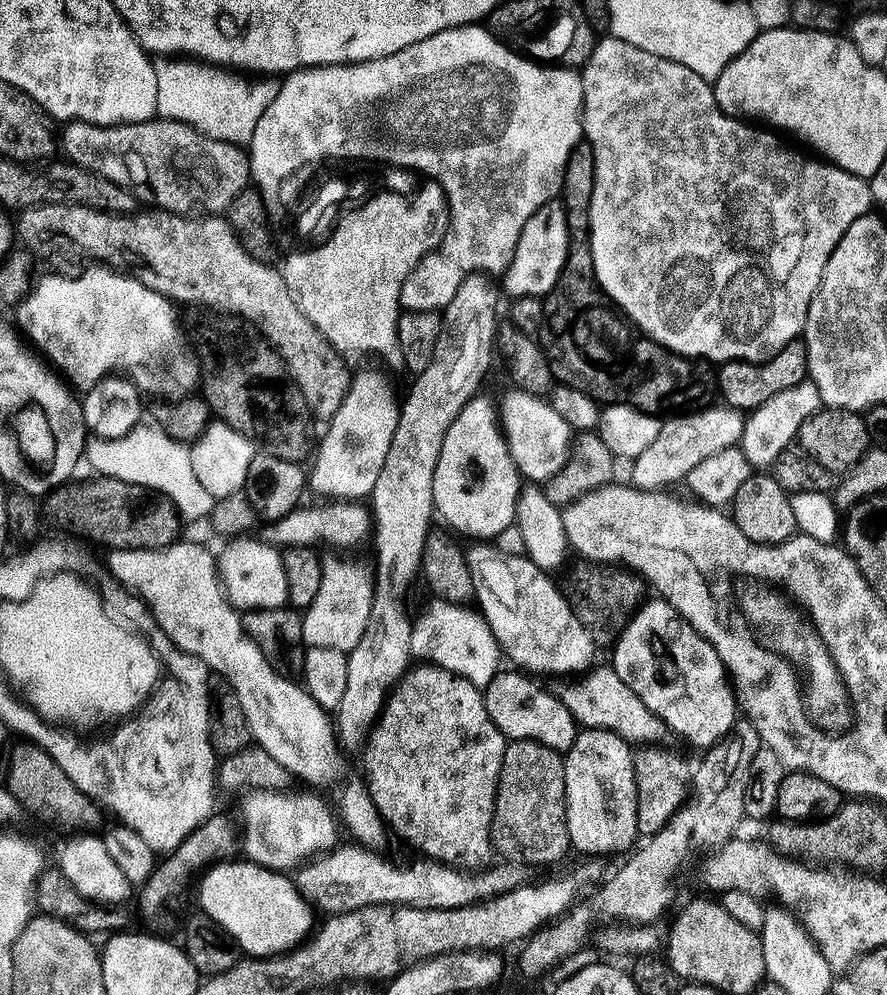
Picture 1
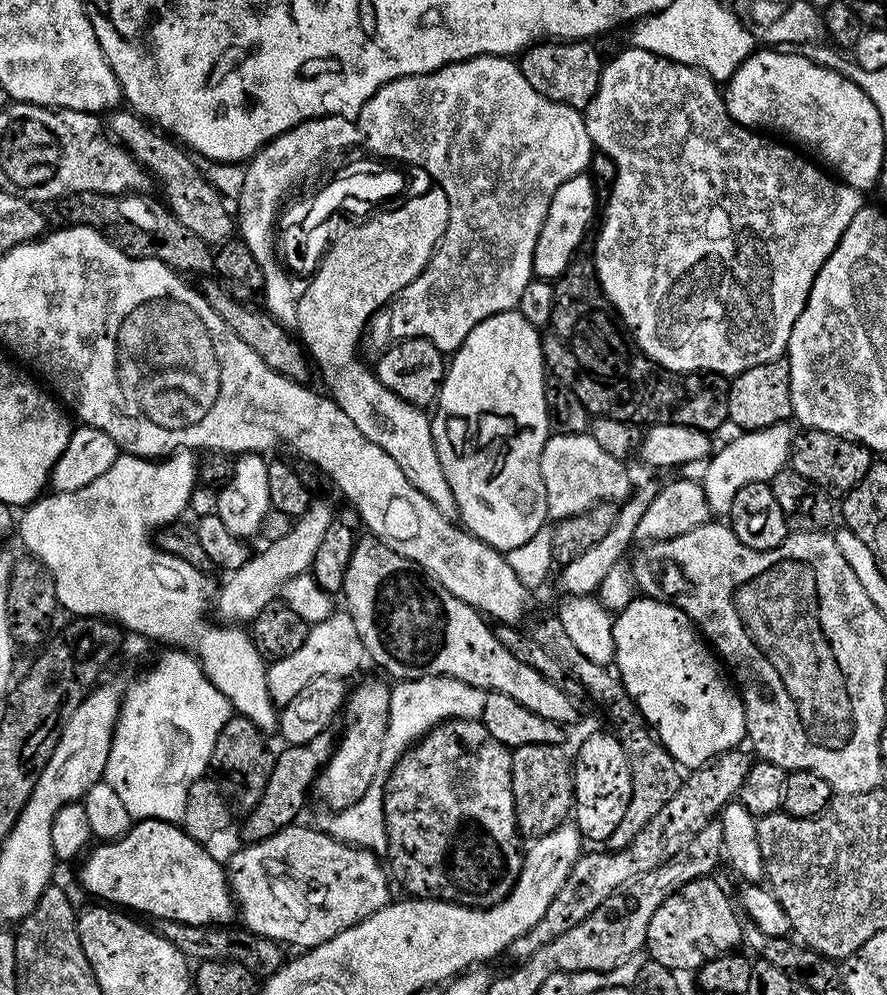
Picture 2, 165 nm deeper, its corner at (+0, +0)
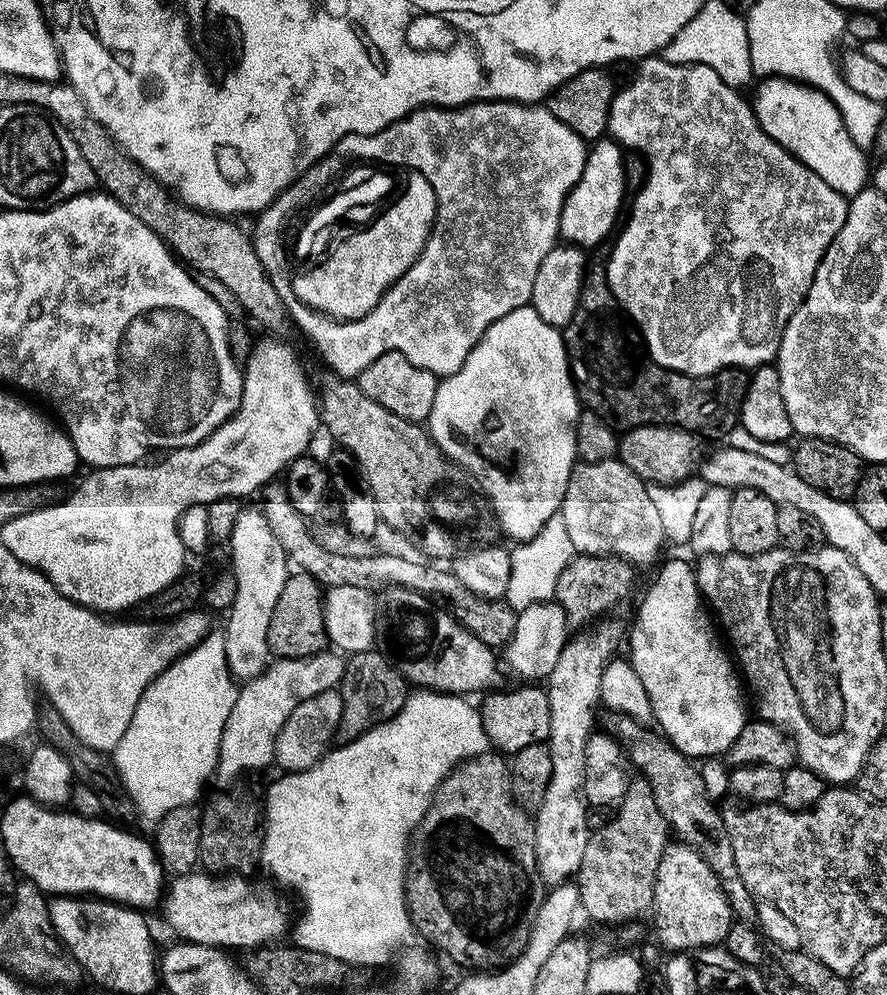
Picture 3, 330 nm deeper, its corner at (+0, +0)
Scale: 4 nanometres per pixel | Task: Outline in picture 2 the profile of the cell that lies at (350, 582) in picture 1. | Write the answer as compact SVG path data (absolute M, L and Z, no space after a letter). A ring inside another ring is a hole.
M336 610L322 622L311 625L308 629L306 642L281 660L273 660L267 665L268 689L272 695L272 702L277 706L283 706L306 686L306 682L314 682L314 678L323 676L339 676L348 678L351 672L360 668L360 663L365 663L366 653L362 646L362 638L358 638L358 629L348 617L347 611Z

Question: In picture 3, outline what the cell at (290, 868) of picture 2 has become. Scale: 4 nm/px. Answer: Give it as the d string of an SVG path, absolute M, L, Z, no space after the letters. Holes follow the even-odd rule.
M206 872L177 875L165 893L162 909L169 926L187 943L210 945L233 950L254 950L280 937L286 928L283 912L268 898L248 896L248 884L244 876L210 875Z

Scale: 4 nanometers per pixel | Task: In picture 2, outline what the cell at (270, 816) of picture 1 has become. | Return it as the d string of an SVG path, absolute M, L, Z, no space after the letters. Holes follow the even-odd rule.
M378 678L362 681L349 693L344 707L344 719L348 724L339 735L336 749L328 764L321 769L314 785L315 793L324 794L325 802L337 812L360 801L366 790L377 779L380 760L384 758L384 740L388 735L391 687Z

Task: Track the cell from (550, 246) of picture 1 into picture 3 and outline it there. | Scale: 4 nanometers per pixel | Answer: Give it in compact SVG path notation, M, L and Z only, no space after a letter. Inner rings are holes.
M601 138L587 149L582 174L562 206L560 236L577 248L591 250L595 244L602 243L608 235L613 235L621 219L620 204L624 203L624 152L615 140Z

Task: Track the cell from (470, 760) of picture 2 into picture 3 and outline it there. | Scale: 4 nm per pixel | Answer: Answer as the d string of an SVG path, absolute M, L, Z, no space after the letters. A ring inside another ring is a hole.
M485 754L466 760L452 769L451 774L440 784L440 789L432 797L432 804L422 818L420 827L416 829L410 845L410 863L404 882L404 893L408 903L408 914L412 917L415 931L417 933L420 931L437 953L445 952L454 963L465 964L468 970L495 970L523 954L532 928L536 924L538 910L544 901L546 885L540 876L540 869L536 866L536 825L529 809L525 808L512 792L510 768L503 755Z

